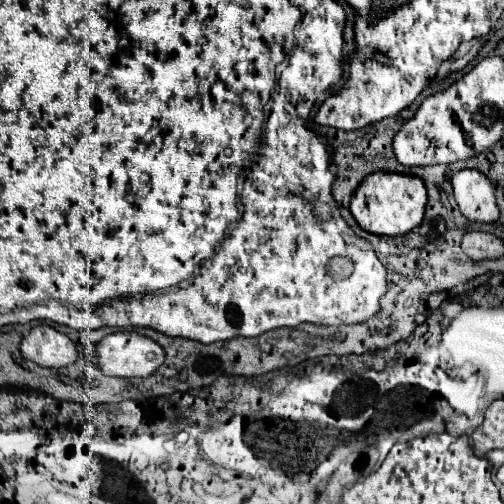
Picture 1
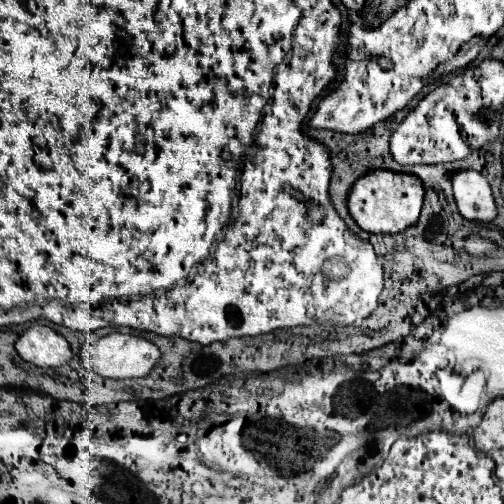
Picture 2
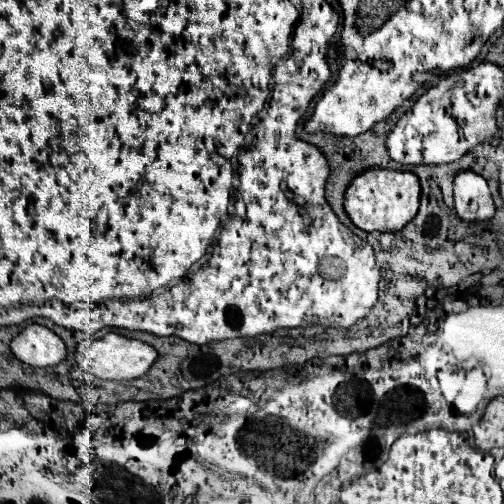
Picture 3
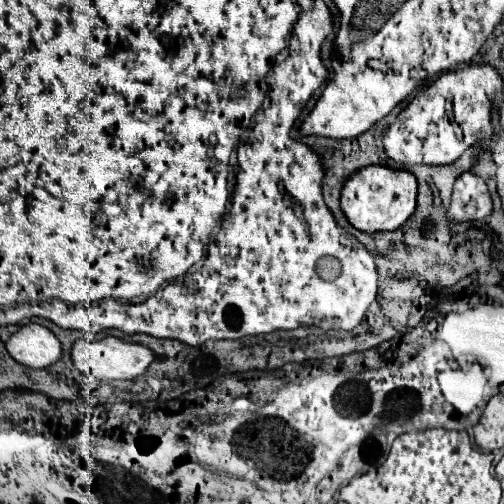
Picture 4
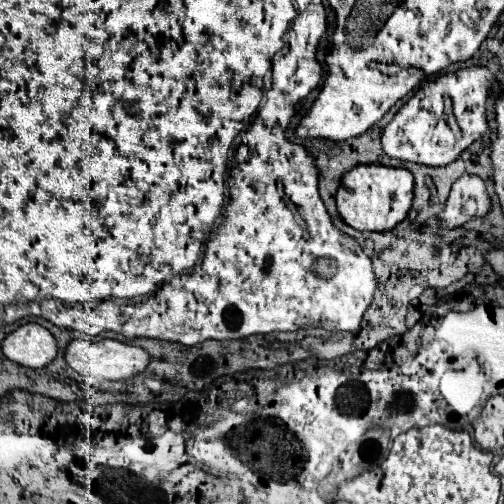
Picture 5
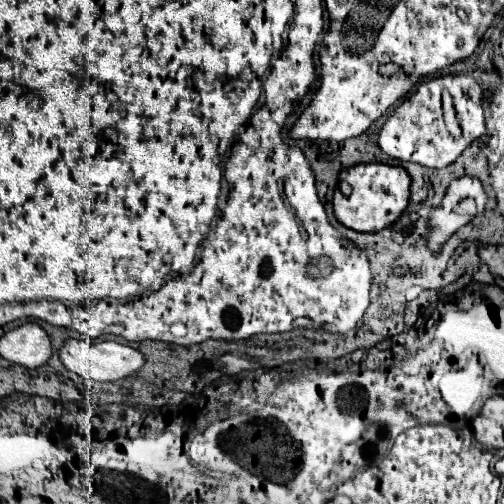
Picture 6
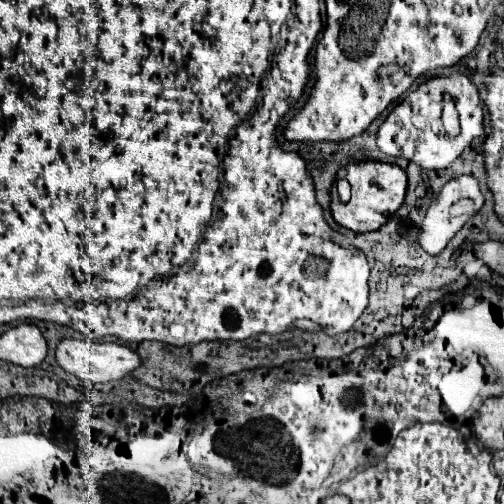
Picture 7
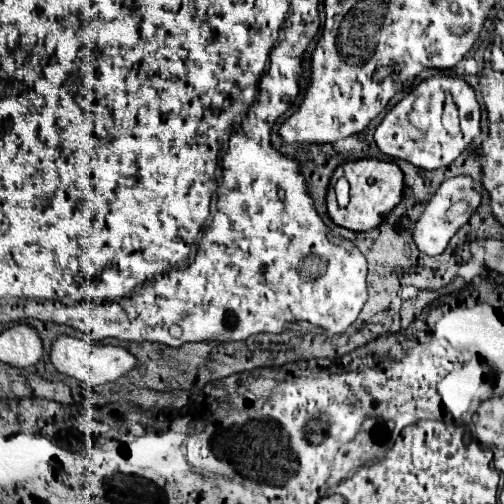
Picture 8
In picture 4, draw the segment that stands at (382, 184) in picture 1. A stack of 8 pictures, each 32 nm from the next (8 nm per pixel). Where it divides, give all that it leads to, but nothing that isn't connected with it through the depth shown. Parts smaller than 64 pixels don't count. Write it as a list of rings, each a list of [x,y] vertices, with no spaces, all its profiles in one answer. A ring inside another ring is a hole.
[[[364,166],[356,170],[342,188],[340,208],[346,220],[362,232],[396,230],[408,220],[416,208],[416,178],[408,170],[394,170],[386,166]]]

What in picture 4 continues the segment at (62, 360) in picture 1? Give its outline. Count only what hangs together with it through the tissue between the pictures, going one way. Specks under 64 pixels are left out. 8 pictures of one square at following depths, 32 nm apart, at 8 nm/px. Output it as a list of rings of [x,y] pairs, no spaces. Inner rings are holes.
[[[30,322],[6,340],[6,352],[24,366],[46,368],[62,356],[62,346],[48,328]]]

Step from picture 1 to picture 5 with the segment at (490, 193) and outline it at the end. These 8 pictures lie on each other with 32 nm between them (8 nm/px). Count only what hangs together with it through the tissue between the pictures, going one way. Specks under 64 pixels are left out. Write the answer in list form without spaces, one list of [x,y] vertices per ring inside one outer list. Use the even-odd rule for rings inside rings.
[[[464,174],[460,176],[448,194],[444,210],[438,214],[444,230],[464,226],[472,218],[480,218],[488,212],[490,198],[486,194],[486,186],[478,176]]]

